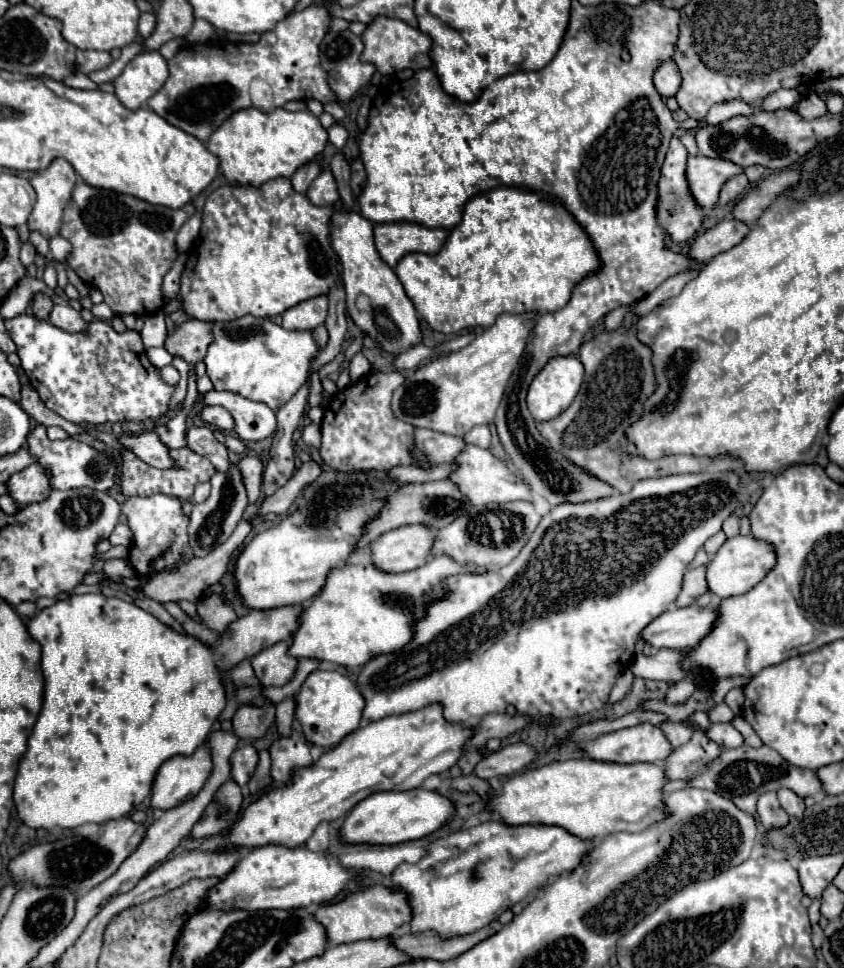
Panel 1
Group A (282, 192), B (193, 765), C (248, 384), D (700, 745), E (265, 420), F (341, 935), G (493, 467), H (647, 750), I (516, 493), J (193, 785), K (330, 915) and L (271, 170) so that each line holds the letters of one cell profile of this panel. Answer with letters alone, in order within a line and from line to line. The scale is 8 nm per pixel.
A
B J
C
D
E
F K
G I
H
L

